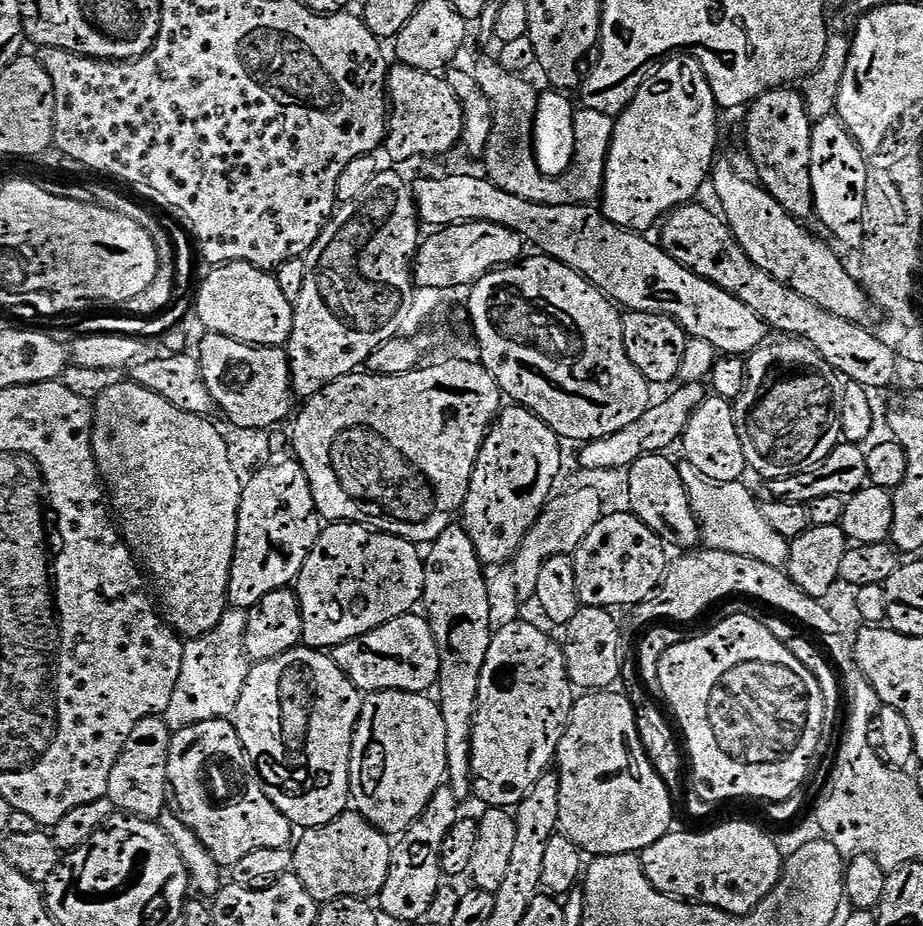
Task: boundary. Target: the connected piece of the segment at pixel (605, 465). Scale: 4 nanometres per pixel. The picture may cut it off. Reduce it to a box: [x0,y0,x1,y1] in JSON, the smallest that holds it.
[581,382,706,472]

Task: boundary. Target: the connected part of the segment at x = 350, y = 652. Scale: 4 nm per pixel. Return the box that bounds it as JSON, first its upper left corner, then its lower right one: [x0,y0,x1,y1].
[331,615,440,694]

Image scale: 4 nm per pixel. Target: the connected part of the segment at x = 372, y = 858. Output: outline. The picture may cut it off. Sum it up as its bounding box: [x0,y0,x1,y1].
[292,810,394,906]

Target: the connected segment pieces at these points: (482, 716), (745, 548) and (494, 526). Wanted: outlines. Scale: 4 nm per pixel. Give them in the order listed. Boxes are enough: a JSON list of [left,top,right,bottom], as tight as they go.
[[471,619,574,810],[679,460,790,568],[462,407,564,566]]

